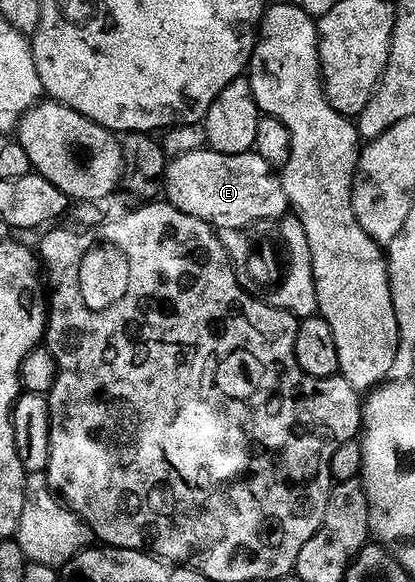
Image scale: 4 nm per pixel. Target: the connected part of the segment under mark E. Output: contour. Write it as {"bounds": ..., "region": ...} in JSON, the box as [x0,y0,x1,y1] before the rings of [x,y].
{"bounds":[163,146,290,231],"region":[[[204,146],[172,157],[167,163],[163,192],[166,201],[175,209],[189,214],[190,217],[201,218],[211,227],[224,231],[245,228],[257,221],[279,219],[286,215],[290,207],[282,177],[254,150],[241,154],[225,154]]]}

